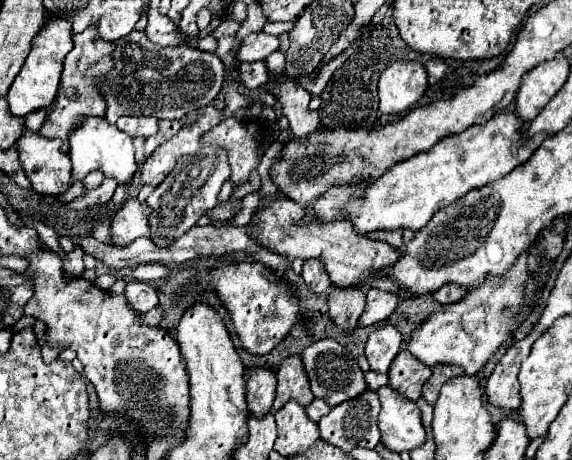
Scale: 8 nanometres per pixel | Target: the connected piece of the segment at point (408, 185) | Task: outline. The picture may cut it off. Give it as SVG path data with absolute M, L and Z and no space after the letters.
M499 112L481 126L471 126L461 134L451 134L439 140L433 148L407 158L389 168L373 186L347 204L347 216L359 234L371 230L409 228L421 230L439 208L453 204L469 190L481 188L497 178L503 178L519 164L527 162L539 148L545 136L537 134L527 144L519 144L519 130L523 122L515 112Z

